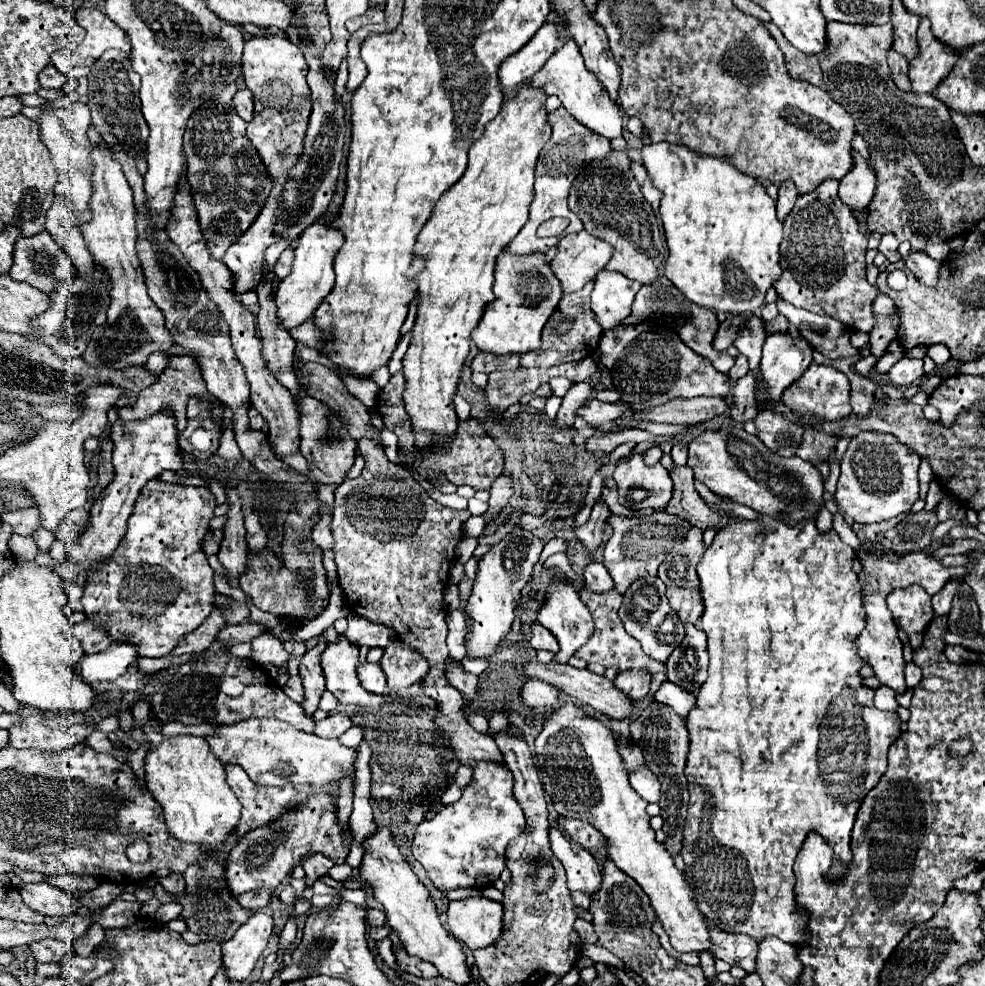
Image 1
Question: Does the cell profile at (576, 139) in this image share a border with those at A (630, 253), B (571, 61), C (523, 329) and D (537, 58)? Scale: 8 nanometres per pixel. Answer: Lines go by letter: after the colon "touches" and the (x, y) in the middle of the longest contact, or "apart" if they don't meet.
A: touches (572, 184)
B: touches (584, 125)
C: touches (525, 253)
D: apart

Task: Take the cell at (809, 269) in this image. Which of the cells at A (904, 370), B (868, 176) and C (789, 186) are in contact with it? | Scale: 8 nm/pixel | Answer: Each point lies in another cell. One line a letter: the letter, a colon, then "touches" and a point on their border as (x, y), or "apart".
A: apart
B: touches (841, 199)
C: touches (792, 208)

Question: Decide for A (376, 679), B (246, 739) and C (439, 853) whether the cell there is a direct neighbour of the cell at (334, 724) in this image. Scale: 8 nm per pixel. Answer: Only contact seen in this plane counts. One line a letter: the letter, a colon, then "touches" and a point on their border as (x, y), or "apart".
A: apart
B: touches (325, 737)
C: apart

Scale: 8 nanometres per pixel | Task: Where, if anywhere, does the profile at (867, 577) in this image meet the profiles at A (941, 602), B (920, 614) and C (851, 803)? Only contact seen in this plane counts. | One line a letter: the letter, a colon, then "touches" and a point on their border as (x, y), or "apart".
A: touches (946, 583)
B: touches (903, 588)
C: touches (863, 621)

